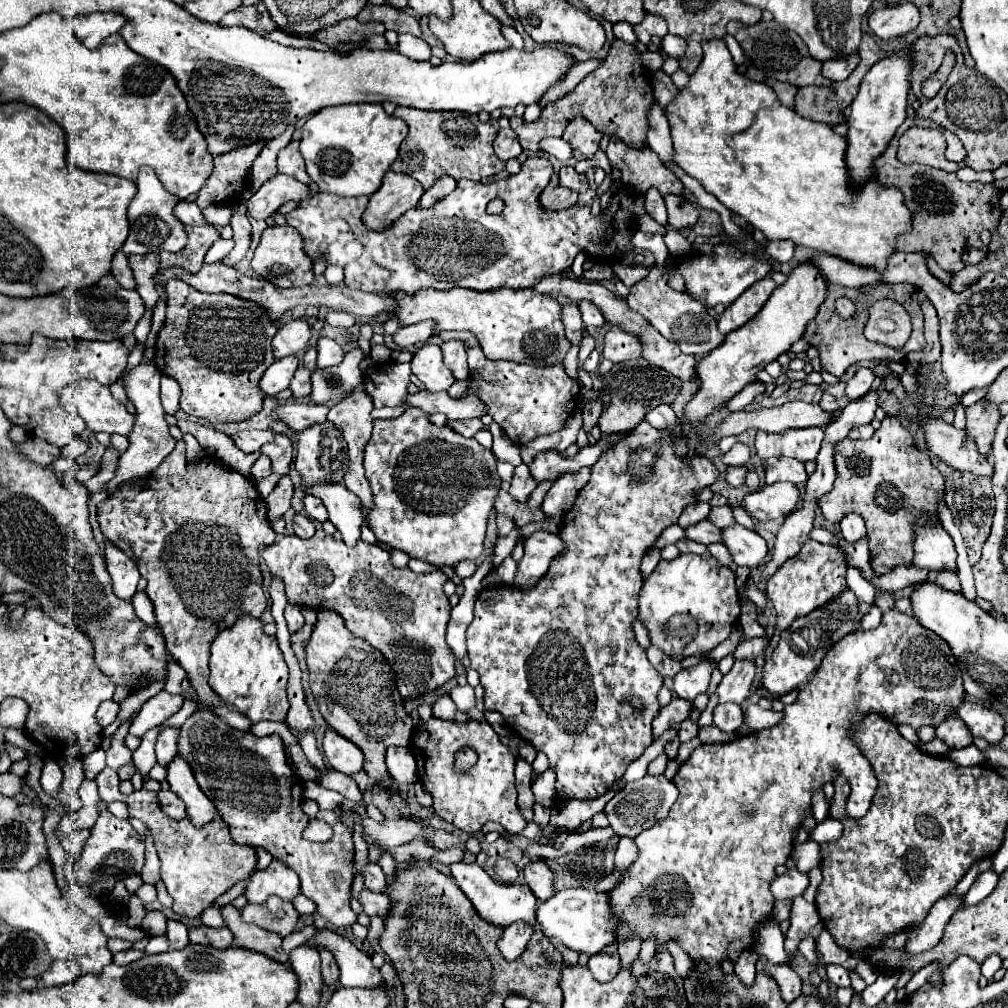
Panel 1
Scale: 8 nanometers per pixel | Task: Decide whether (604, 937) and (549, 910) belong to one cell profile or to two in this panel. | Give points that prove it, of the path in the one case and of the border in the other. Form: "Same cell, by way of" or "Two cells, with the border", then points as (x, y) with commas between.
Same cell, by way of (599, 934), (560, 916)

